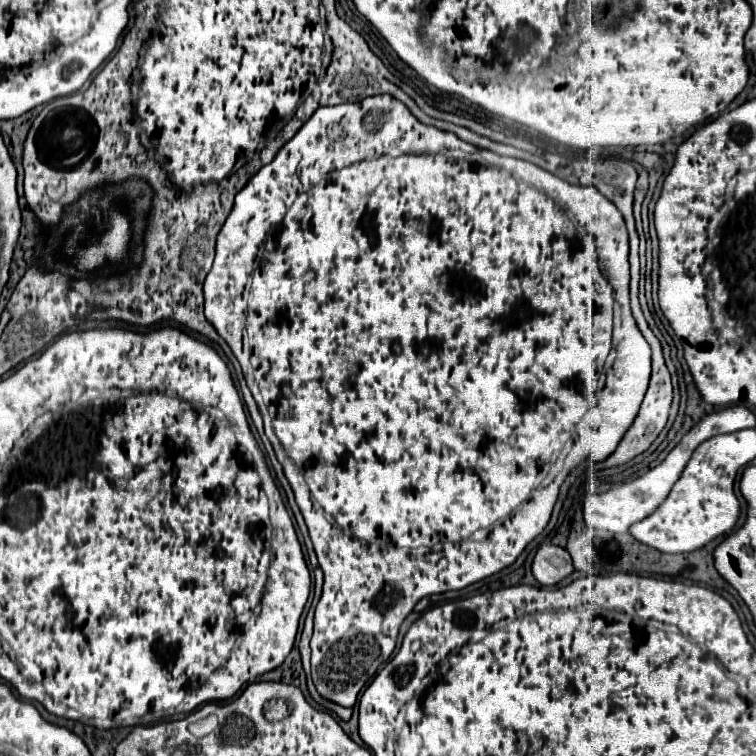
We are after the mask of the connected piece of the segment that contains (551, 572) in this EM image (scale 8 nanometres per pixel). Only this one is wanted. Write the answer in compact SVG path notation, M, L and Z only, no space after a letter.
M542 544L532 562L532 574L542 586L554 586L574 572L570 554L554 544Z

